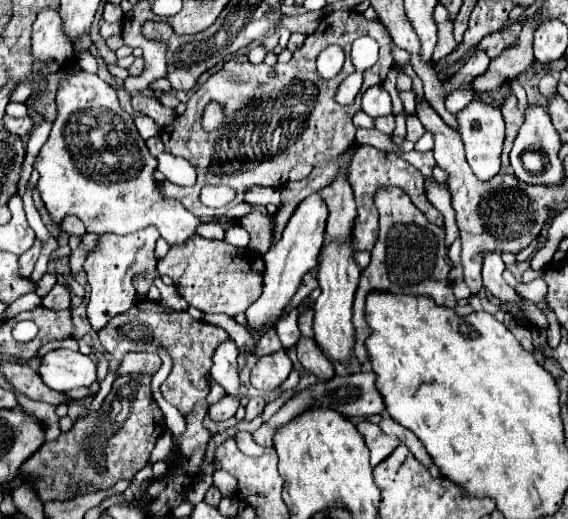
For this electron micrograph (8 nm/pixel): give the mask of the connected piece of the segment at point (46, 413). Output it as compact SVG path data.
M18 395L18 403L24 407L24 411L30 415L36 415L38 421L44 423L46 427L46 441L54 441L60 435L60 419L56 415L56 405L48 405L42 401L32 401L26 399L24 395Z

